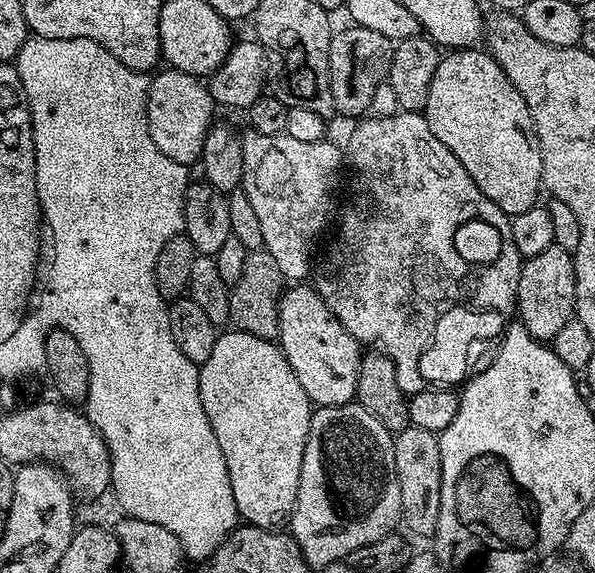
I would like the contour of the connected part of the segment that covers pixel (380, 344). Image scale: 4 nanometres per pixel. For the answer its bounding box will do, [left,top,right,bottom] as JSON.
[311,111,523,395]

